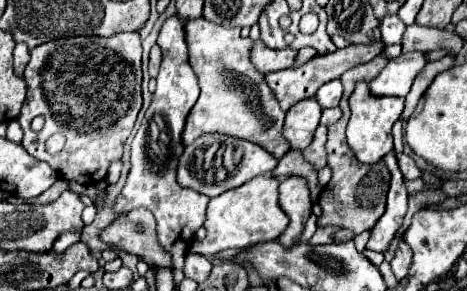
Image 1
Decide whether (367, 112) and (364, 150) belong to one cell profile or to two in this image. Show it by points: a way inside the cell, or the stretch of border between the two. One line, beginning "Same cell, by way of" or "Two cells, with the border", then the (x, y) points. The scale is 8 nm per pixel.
Same cell, by way of (368, 131)

